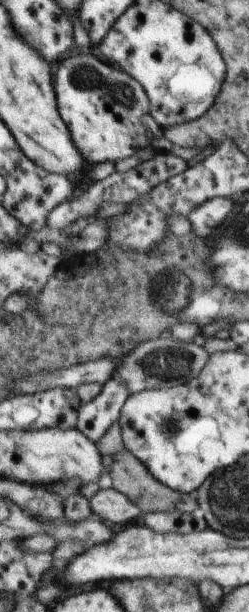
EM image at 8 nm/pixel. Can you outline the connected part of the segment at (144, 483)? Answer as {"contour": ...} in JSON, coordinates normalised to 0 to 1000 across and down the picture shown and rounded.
{"contour":[[[502,734],[490,739],[474,739],[474,742],[458,742],[450,753],[454,757],[442,763],[442,779],[454,784],[450,797],[490,804],[530,822],[542,822],[570,840],[586,840],[594,835],[699,833],[771,840],[787,830],[799,830],[783,807],[731,806],[639,788],[522,735]]]}

